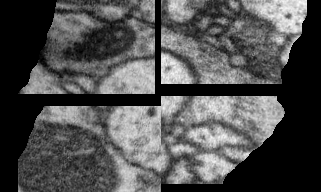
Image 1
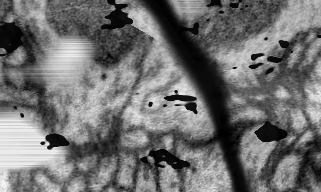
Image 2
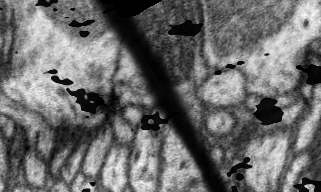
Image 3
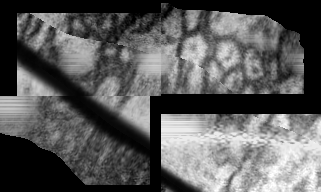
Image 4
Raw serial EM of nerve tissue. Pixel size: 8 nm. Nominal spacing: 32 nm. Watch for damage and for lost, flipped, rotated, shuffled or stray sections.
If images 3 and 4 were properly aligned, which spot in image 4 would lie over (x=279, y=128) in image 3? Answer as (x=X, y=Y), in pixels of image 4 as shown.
(x=61, y=51)

